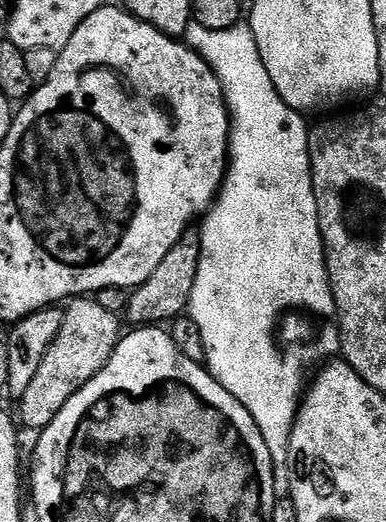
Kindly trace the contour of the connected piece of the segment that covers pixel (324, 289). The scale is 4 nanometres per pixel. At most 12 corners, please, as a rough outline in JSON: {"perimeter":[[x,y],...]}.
{"perimeter":[[187,25],[231,119],[189,303],[261,428],[275,497],[317,356],[273,338],[335,308],[309,122],[250,25]]}

